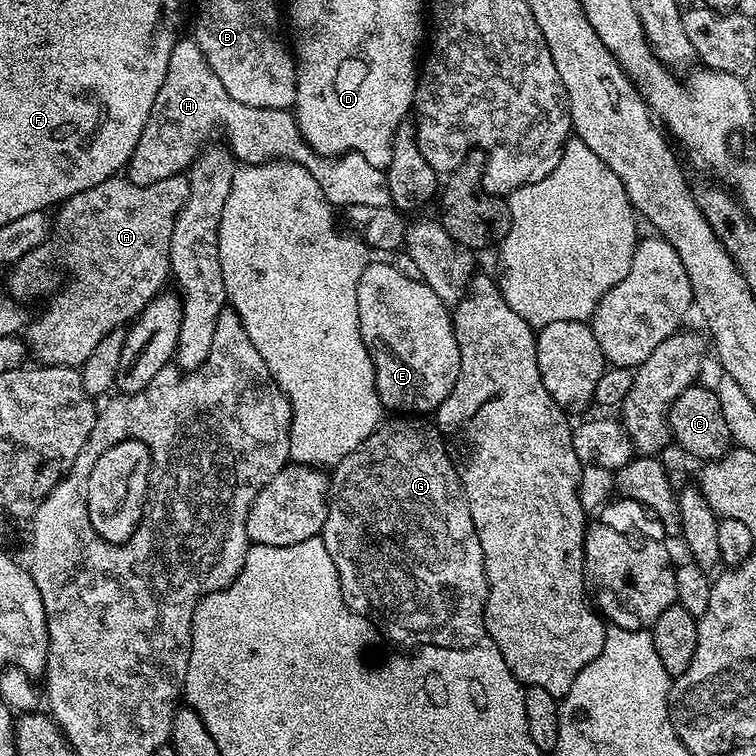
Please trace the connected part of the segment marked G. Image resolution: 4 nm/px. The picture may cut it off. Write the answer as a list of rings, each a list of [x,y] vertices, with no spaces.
[[[388,418],[385,419],[366,438],[366,442],[358,450],[354,450],[342,462],[335,465],[330,476],[330,491],[326,496],[326,511],[324,513],[324,530],[322,539],[324,549],[330,550],[330,558],[334,558],[334,566],[338,570],[340,589],[344,601],[350,611],[357,612],[375,622],[380,631],[393,645],[404,650],[419,650],[421,648],[469,648],[485,639],[484,607],[488,597],[488,579],[484,569],[482,542],[478,542],[474,521],[470,516],[470,507],[464,497],[463,486],[450,455],[449,445],[438,427],[427,424],[424,418]]]

